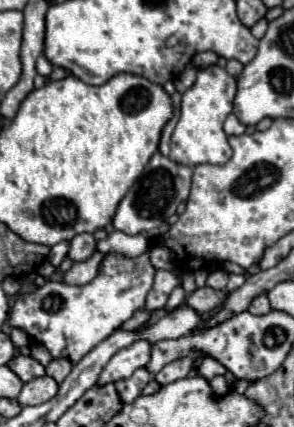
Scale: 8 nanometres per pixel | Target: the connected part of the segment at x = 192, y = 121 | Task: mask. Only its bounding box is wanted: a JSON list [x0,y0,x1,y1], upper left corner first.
[170,66,236,166]

